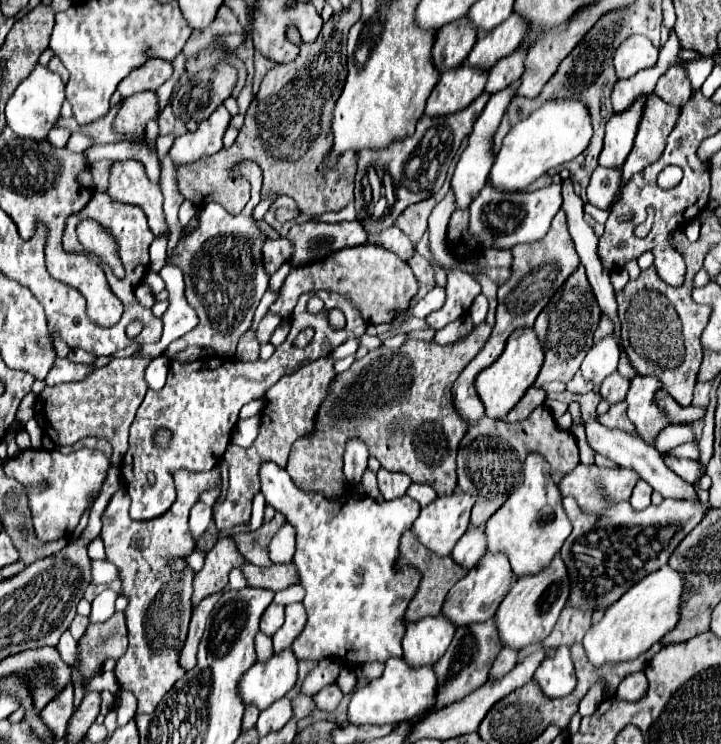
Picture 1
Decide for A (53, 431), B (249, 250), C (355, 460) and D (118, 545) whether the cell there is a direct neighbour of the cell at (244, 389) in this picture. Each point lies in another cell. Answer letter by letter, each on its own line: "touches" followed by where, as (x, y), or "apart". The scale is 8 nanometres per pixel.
A: touches (130, 426)
B: touches (223, 356)
C: apart
D: touches (175, 491)

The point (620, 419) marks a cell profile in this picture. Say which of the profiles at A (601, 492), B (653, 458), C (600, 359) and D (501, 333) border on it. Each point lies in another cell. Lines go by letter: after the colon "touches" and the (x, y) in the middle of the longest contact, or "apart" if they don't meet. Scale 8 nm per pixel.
A: apart
B: touches (615, 428)
C: apart
D: apart

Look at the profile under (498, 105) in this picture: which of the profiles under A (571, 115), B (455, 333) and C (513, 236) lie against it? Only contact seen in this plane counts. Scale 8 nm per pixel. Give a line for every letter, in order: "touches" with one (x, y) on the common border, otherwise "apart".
A: touches (490, 168)
B: apart
C: touches (476, 195)

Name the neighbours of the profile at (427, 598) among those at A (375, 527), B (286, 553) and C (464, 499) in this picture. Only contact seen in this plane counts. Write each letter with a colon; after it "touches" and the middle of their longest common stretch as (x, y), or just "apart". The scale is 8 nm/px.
A: touches (404, 567)
B: apart
C: touches (426, 547)

